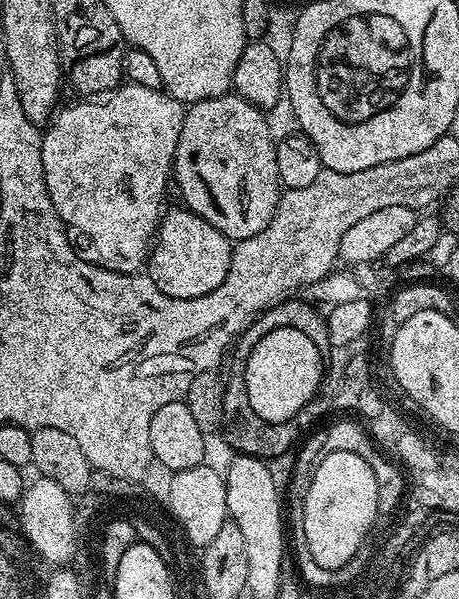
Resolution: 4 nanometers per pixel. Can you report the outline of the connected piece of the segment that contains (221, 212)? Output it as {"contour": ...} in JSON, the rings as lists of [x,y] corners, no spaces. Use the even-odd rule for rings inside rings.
{"contour":[[[237,93],[191,103],[186,107],[184,125],[180,129],[180,141],[174,154],[173,182],[178,183],[181,202],[195,211],[208,225],[220,229],[227,239],[237,241],[256,237],[272,221],[278,208],[278,197],[284,186],[278,179],[276,163],[276,139],[270,136],[270,127],[259,108],[244,101]]]}

